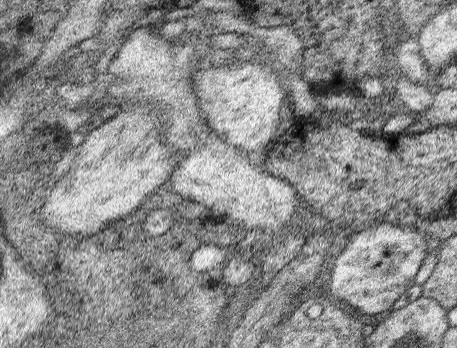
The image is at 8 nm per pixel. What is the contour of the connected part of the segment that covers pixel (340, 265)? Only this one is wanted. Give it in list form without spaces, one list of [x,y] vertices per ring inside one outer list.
[[[382,222],[376,228],[364,229],[351,237],[350,243],[336,258],[332,276],[332,297],[359,309],[359,314],[379,315],[392,309],[416,282],[426,258],[426,238],[414,224],[402,227]]]

